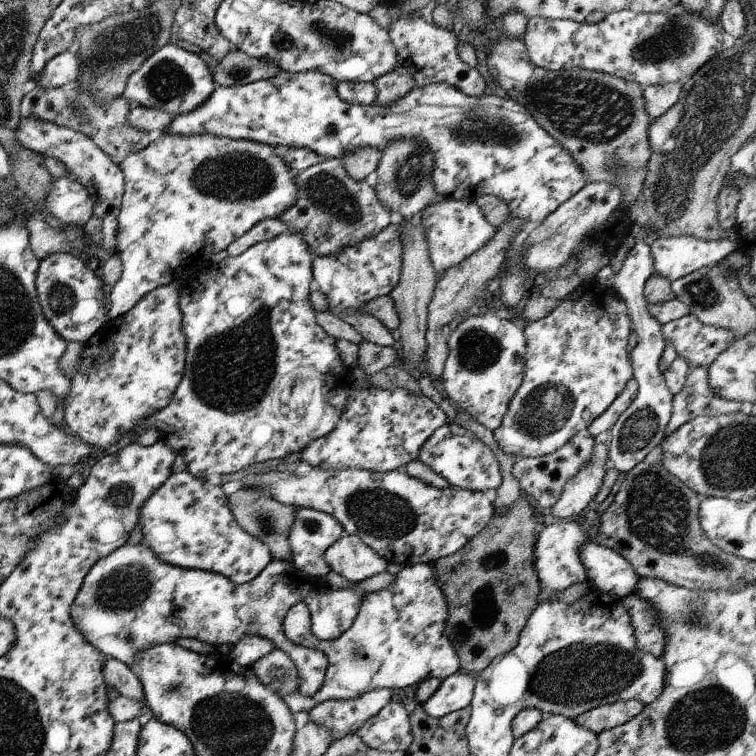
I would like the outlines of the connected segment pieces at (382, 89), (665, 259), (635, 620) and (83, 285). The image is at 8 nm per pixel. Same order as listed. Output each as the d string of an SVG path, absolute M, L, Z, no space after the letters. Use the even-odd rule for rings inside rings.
M402 65L376 79L373 83L377 88L377 99L374 103L379 105L389 105L391 102L401 99L416 85L409 70Z
M689 236L656 237L651 246L654 274L672 282L702 267L718 265L736 248L737 244L728 239L705 241Z
M635 594L624 597L622 604L630 615L636 646L660 659L665 647L665 636L651 604Z
M54 253L42 261L42 274L37 274L37 293L38 298L42 298L42 310L46 310L46 318L50 318L50 324L54 330L67 342L80 340L87 342L98 328L106 320L106 302L104 302L104 284L94 270L88 267L87 261L82 256L72 253Z

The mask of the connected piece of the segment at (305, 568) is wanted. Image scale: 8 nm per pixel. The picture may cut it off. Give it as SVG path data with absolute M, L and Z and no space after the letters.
M297 507L295 519L289 530L289 543L291 546L292 563L302 574L321 579L330 571L325 559L325 552L338 539L345 534L344 527L331 515L308 507Z

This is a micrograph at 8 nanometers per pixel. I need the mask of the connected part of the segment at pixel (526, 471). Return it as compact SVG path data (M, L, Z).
M585 431L574 435L554 453L541 457L516 458L512 474L518 480L521 489L538 502L542 516L559 501L565 484L589 461L594 445L594 438Z

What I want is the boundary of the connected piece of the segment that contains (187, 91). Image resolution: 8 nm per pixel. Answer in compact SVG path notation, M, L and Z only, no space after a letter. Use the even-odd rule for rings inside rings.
M170 43L157 50L129 76L122 96L135 106L163 110L174 118L205 105L213 90L214 80L206 62L198 54L186 52L185 49L178 48L178 45Z

